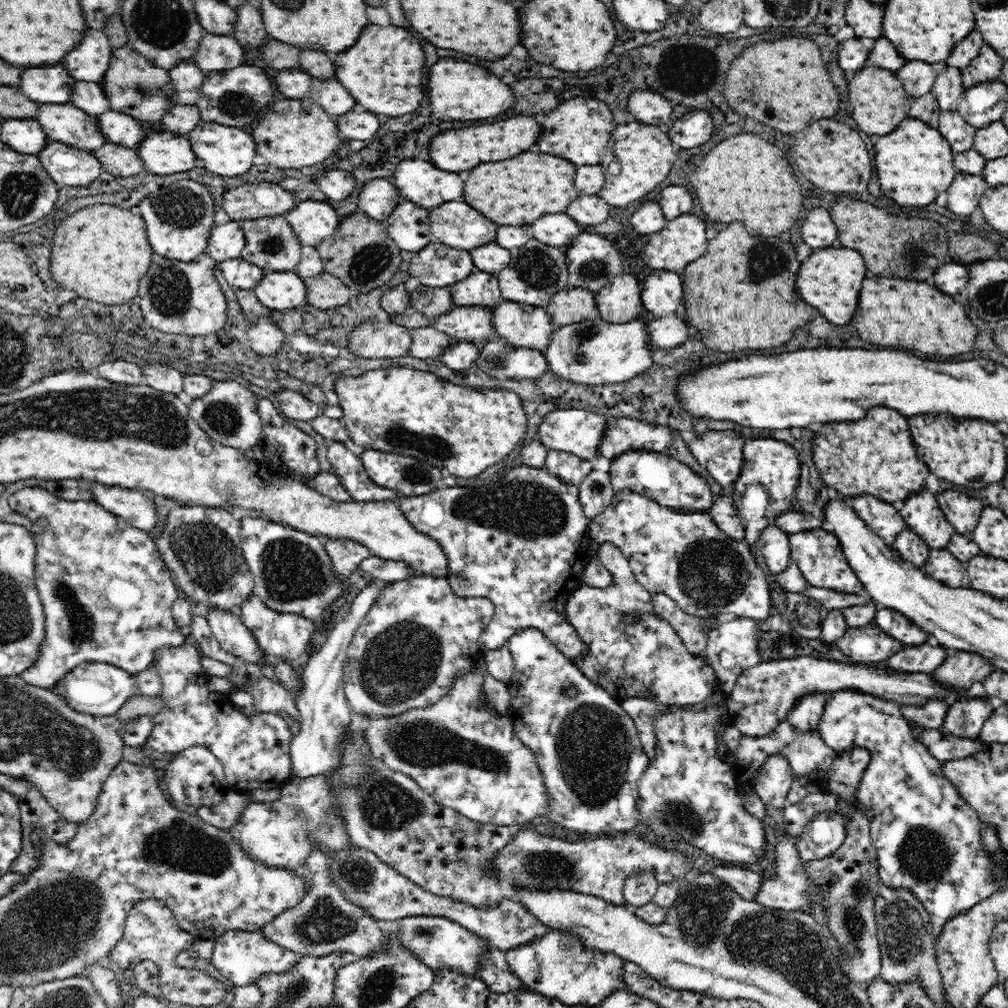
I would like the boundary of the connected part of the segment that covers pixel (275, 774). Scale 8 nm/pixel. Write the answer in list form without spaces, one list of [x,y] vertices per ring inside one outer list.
[[[183,644],[178,648],[162,647],[156,650],[156,666],[164,682],[164,688],[162,688],[164,710],[151,720],[153,729],[147,740],[148,746],[152,746],[162,754],[174,755],[194,745],[202,746],[210,750],[223,764],[226,782],[232,790],[282,789],[292,778],[290,746],[293,738],[292,732],[288,730],[288,724],[276,713],[260,713],[257,717],[248,719],[234,709],[234,705],[229,700],[220,700],[220,696],[212,696],[213,692],[210,692],[206,686],[211,675],[200,667],[200,658],[200,652],[190,644]]]

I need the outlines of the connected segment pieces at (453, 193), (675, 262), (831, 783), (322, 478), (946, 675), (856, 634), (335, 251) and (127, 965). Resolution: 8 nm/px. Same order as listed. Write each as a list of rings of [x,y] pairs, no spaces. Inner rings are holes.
[[[402,160],[391,183],[403,200],[431,210],[448,201],[462,200],[464,182],[459,173],[440,170],[432,162]]]
[[[680,215],[678,218],[667,221],[666,226],[647,238],[642,262],[652,267],[652,270],[666,270],[682,274],[688,263],[706,254],[706,224],[696,216]]]
[[[854,747],[840,754],[821,783],[841,798],[854,798],[860,776],[868,768],[870,753],[864,747]]]
[[[318,445],[316,458],[320,461],[320,472],[316,474],[300,474],[286,467],[283,470],[283,476],[291,478],[295,482],[304,483],[305,486],[312,487],[313,490],[336,502],[352,502],[351,495],[343,488],[343,484],[340,483],[337,476],[334,473],[328,473],[331,464],[327,458],[327,448]]]
[[[953,650],[935,670],[933,676],[940,685],[968,690],[974,682],[986,680],[986,676],[996,670],[988,659],[976,653]]]
[[[874,621],[860,628],[848,627],[846,634],[835,643],[855,664],[865,665],[888,660],[904,647],[900,641],[884,633]]]
[[[358,210],[341,221],[332,236],[327,236],[318,246],[324,272],[340,279],[351,296],[366,294],[385,288],[390,279],[400,271],[403,262],[401,248],[389,237],[384,222],[373,220]]]
[[[144,899],[136,903],[128,912],[123,936],[112,948],[111,961],[124,971],[134,969],[144,960],[152,960],[157,966],[172,963],[183,952],[193,946],[196,938],[179,926],[172,913],[162,902],[155,899]]]

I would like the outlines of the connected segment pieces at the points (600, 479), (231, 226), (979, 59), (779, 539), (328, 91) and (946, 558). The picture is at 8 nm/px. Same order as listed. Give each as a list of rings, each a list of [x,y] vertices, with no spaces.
[[[600,470],[590,471],[579,487],[580,504],[590,520],[603,512],[614,495],[609,474]]]
[[[231,220],[211,230],[206,252],[217,263],[240,257],[245,238],[241,222]]]
[[[986,44],[980,49],[980,54],[962,69],[962,85],[967,89],[980,83],[998,81],[1005,59]]]
[[[768,526],[758,541],[766,559],[766,569],[772,572],[772,575],[781,574],[790,566],[792,561],[788,534],[778,527]]]
[[[313,80],[312,100],[320,104],[328,114],[346,114],[350,108],[354,108],[354,98],[340,86],[340,82],[334,80]]]
[[[947,548],[931,549],[928,561],[924,564],[922,570],[930,577],[948,586],[968,586],[966,564],[957,560]]]

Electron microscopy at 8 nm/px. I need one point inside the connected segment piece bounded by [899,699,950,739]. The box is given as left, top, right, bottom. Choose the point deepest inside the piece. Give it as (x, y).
(931, 716)

